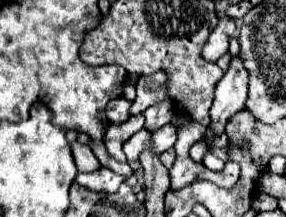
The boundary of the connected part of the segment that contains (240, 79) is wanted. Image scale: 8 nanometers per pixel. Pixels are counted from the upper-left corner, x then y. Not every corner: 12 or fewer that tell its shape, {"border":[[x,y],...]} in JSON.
{"border":[[241,58],[215,88],[209,130],[223,134],[245,108],[247,74]]}

